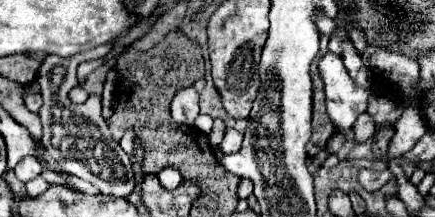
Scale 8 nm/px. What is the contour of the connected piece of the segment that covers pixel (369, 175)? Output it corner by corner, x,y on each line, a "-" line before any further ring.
364,168
364,170
360,170
360,174
358,174
358,180
360,180
360,184
366,188
366,190
378,190
378,188
382,188
386,182
390,182
394,178
394,174
386,168
384,172
376,172
376,170
370,170
370,168

